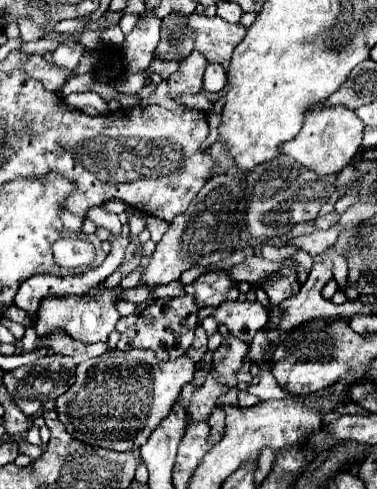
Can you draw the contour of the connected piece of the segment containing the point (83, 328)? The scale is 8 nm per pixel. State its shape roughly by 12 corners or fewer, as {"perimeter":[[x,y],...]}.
{"perimeter":[[122,289],[48,297],[36,315],[46,337],[66,329],[84,343],[108,341]]}

